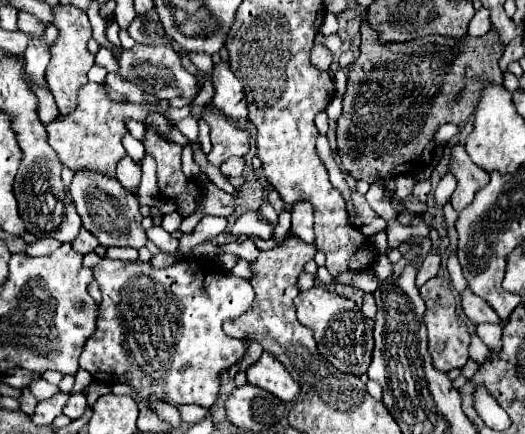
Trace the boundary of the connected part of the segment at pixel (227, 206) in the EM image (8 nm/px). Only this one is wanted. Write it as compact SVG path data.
M208 183L208 187L204 189L204 197L198 203L198 209L183 219L180 231L185 234L192 233L192 229L204 215L228 217L228 215L232 215L232 211L234 211L234 197L230 193L218 189L214 183Z

